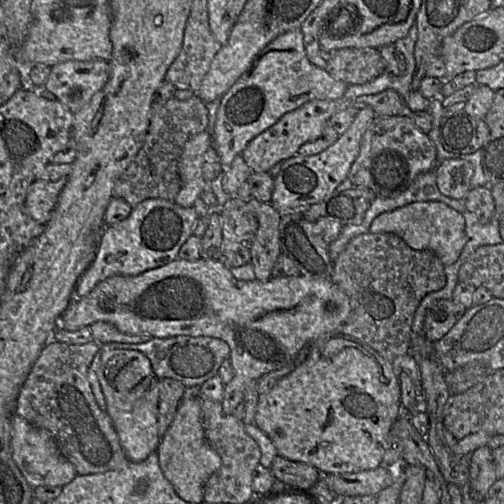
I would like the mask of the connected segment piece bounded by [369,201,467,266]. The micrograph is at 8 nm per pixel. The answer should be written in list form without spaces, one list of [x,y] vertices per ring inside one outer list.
[[[439,201],[414,202],[375,217],[370,233],[392,233],[402,238],[414,250],[433,252],[445,265],[453,264],[466,244],[463,214]]]

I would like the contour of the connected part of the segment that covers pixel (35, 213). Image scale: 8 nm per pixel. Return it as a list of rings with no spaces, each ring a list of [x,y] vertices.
[[[66,177],[56,181],[36,179],[29,185],[25,197],[25,208],[35,221],[42,225],[49,221],[66,181]]]

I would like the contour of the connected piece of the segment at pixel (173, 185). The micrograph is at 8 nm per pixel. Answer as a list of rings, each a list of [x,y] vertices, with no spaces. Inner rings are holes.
[[[197,93],[187,100],[170,98],[154,101],[144,143],[129,166],[116,179],[112,197],[125,200],[132,208],[146,199],[173,201],[181,188],[178,163],[184,146],[195,135],[206,132],[207,125],[208,110]]]

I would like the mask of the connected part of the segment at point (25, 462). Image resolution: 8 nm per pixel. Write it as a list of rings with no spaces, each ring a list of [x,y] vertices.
[[[17,415],[12,416],[10,423],[12,457],[29,485],[33,488],[43,485],[63,487],[78,475],[75,466],[62,455],[48,430],[35,427]]]

